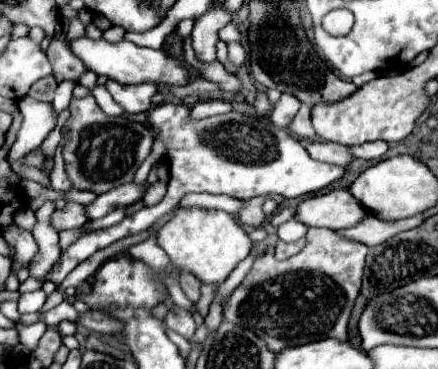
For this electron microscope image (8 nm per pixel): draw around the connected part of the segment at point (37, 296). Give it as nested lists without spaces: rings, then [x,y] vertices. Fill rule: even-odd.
[[[42,289],[35,290],[33,292],[24,293],[20,295],[18,300],[19,313],[37,313],[44,305],[47,296]]]

